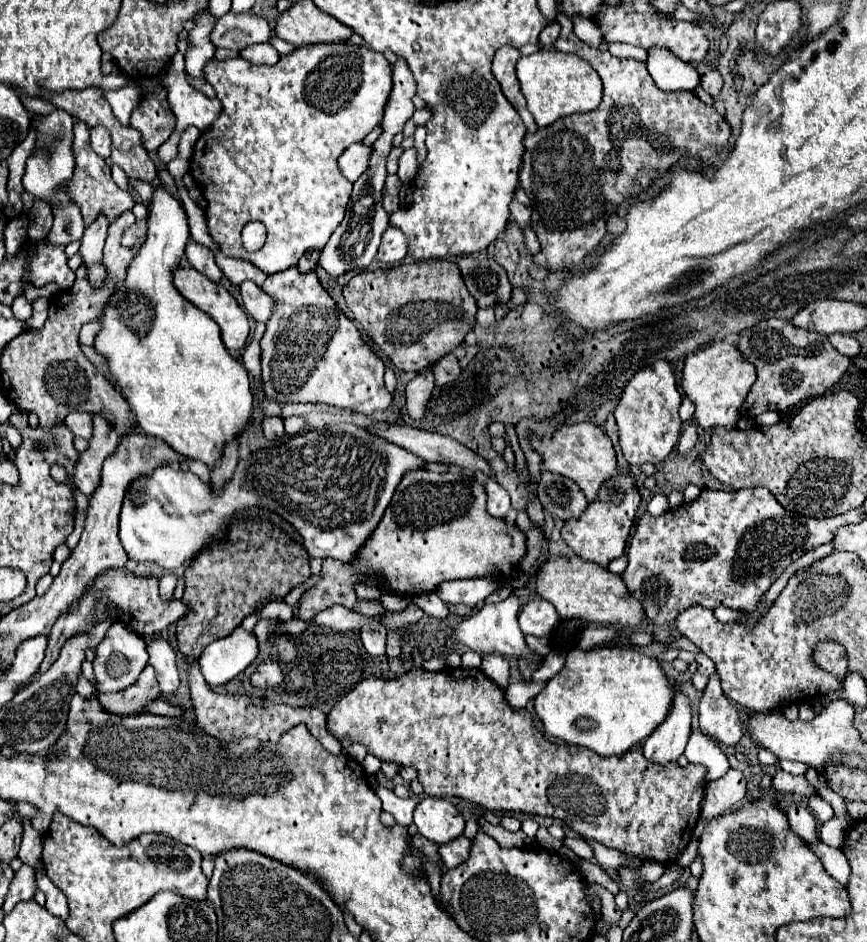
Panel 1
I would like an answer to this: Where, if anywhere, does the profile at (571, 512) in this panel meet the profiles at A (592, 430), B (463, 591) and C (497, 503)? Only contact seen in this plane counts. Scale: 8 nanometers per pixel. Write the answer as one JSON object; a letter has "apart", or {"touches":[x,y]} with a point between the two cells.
{"A":{"touches":[573,481]},"B":"apart","C":"apart"}

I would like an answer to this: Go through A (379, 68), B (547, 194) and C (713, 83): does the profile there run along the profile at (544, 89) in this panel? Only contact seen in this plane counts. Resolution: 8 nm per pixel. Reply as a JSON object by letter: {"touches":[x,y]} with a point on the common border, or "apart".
{"A":"apart","B":{"touches":[597,75]},"C":"apart"}

